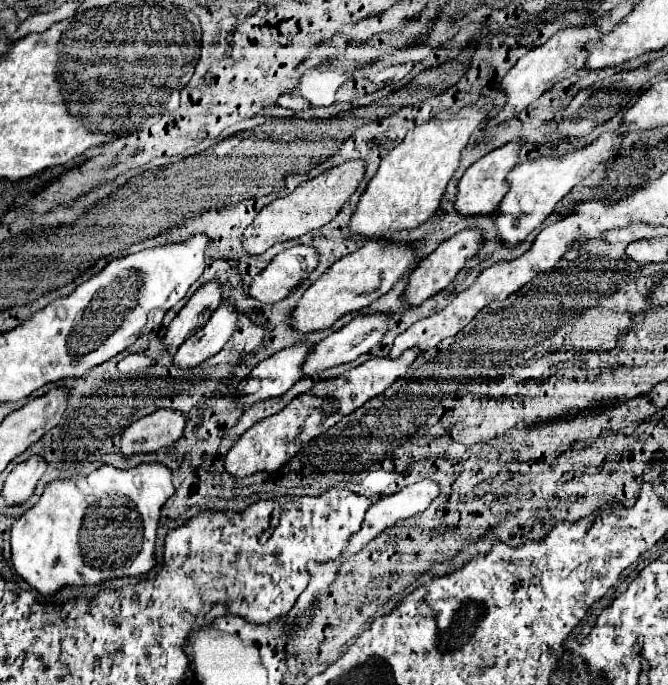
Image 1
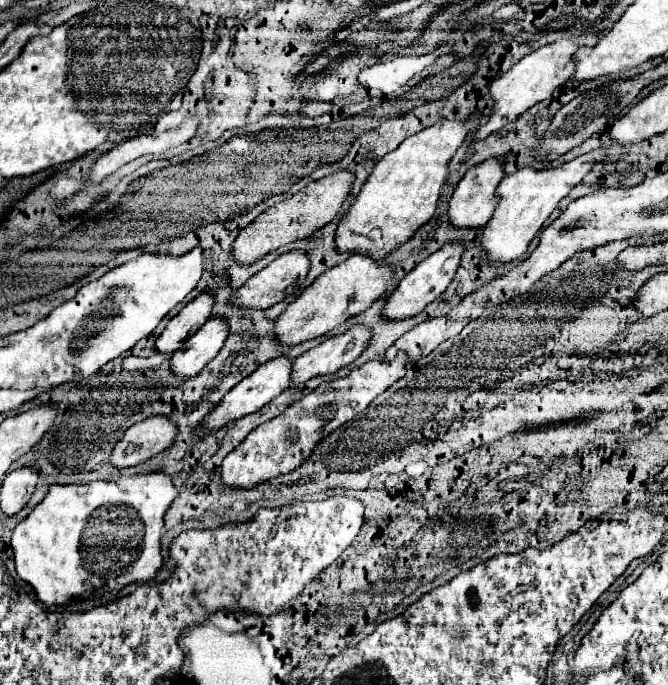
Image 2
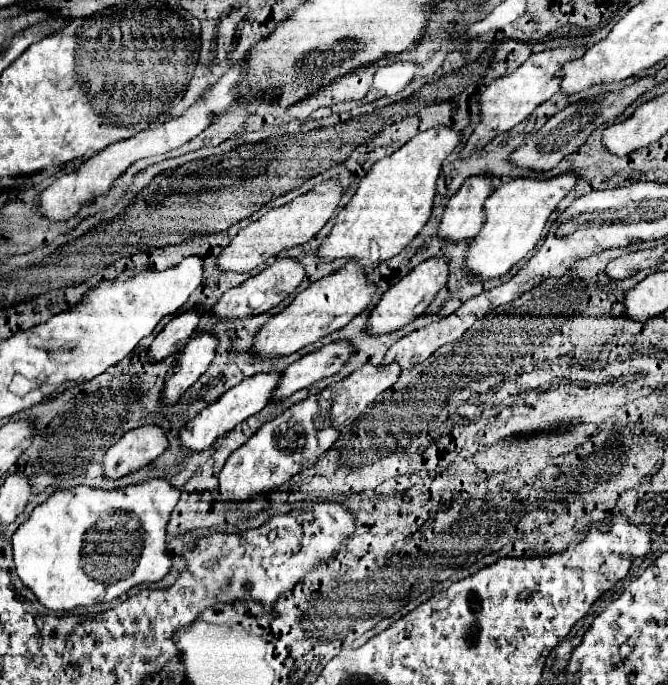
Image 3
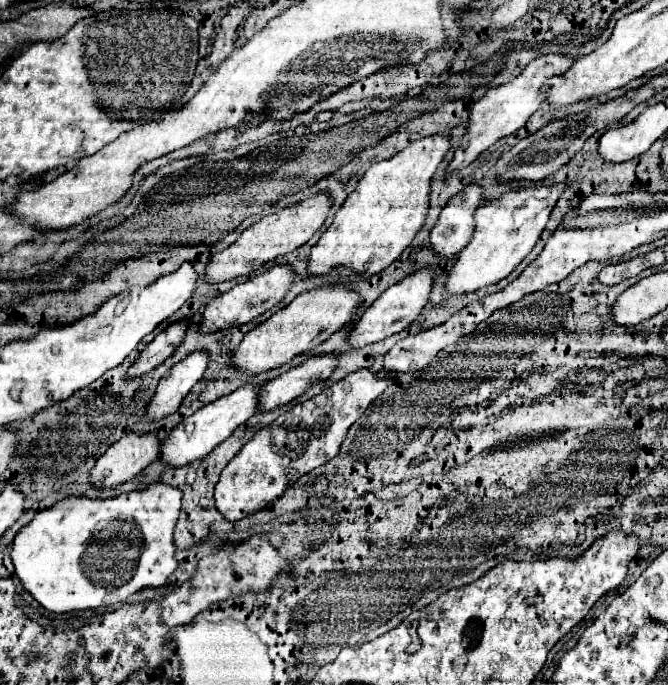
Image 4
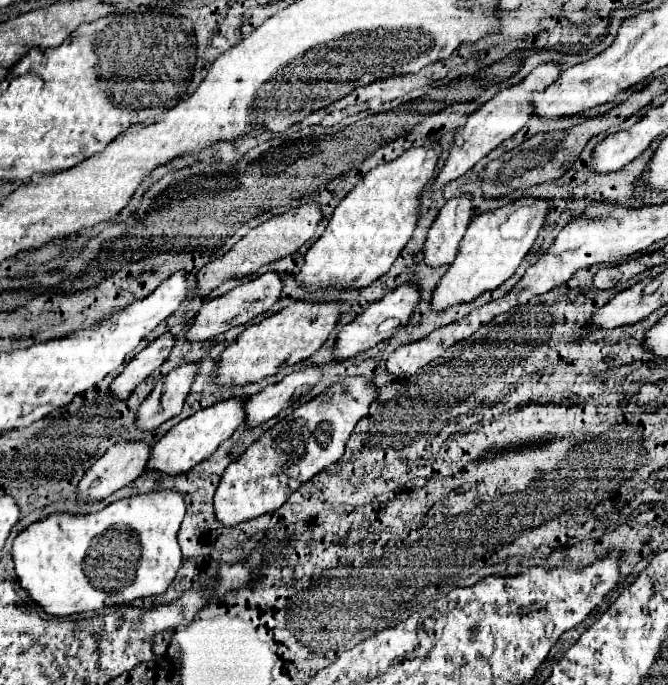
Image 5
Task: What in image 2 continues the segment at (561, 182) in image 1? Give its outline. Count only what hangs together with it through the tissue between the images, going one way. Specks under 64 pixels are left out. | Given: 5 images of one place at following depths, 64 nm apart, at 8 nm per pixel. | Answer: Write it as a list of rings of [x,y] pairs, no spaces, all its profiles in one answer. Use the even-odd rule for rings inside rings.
[[[594,150],[590,154],[584,154],[572,162],[566,162],[554,170],[532,170],[522,168],[516,174],[506,176],[498,190],[498,204],[492,214],[492,220],[484,226],[480,234],[482,252],[486,254],[486,264],[508,264],[518,260],[534,240],[534,236],[542,230],[548,216],[554,212],[558,202],[582,182],[582,178],[592,170],[592,166],[598,162],[598,158],[604,156],[604,150]]]

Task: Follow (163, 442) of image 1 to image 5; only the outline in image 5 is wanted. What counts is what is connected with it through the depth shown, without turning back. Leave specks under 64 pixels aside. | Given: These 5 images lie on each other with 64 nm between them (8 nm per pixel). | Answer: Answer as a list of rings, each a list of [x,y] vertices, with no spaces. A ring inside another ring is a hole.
[[[120,440],[116,444],[112,444],[106,454],[102,458],[98,458],[94,462],[94,466],[82,476],[78,488],[76,488],[76,498],[86,500],[86,502],[100,502],[106,496],[114,494],[116,490],[128,486],[132,480],[136,480],[144,468],[146,468],[146,460],[150,456],[150,446],[144,442],[128,442],[128,440]]]

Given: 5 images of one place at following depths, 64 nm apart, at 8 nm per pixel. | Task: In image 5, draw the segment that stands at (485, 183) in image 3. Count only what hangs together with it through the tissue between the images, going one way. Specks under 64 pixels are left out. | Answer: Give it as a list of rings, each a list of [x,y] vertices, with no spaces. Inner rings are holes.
[[[468,196],[452,198],[438,212],[424,242],[424,262],[432,268],[450,264],[458,254],[458,244],[470,224],[472,200]]]

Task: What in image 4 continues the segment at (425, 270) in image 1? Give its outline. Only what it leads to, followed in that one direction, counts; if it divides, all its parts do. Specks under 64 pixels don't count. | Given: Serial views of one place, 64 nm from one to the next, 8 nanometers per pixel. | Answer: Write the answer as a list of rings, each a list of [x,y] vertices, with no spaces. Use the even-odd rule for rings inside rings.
[[[424,268],[420,272],[414,272],[414,276],[408,276],[404,280],[400,280],[400,284],[394,284],[392,288],[388,288],[386,292],[382,292],[382,296],[354,322],[350,336],[348,336],[348,344],[350,348],[364,348],[368,344],[380,342],[392,334],[402,332],[410,322],[414,322],[420,314],[420,310],[426,306],[430,290],[432,290],[432,270]]]

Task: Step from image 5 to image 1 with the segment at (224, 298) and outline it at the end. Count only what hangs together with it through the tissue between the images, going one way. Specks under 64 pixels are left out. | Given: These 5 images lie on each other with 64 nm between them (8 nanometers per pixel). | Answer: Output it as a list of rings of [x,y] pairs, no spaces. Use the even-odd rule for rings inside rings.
[[[292,246],[280,252],[258,276],[252,278],[248,296],[264,304],[274,304],[298,288],[316,266],[318,254],[312,246]]]

